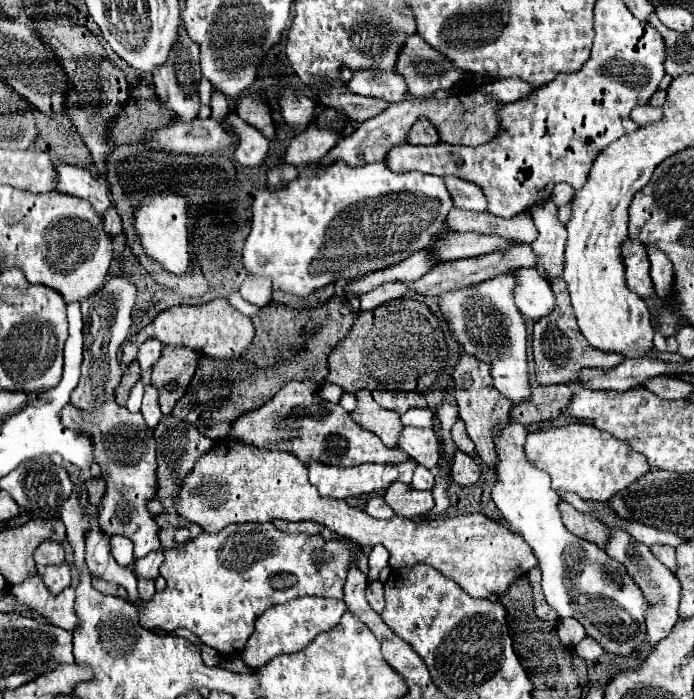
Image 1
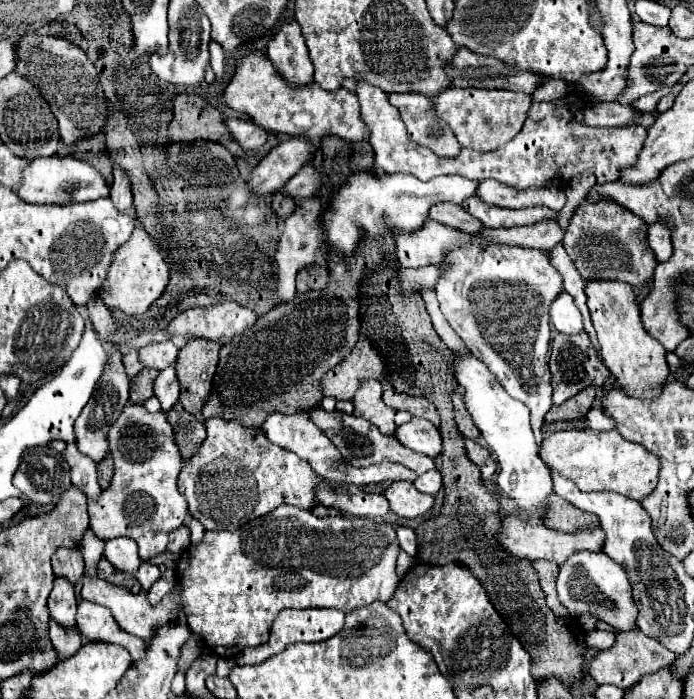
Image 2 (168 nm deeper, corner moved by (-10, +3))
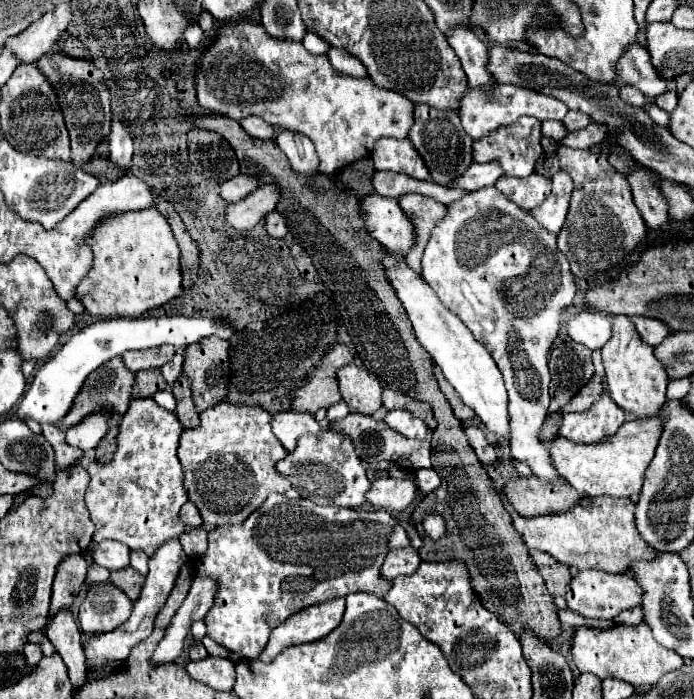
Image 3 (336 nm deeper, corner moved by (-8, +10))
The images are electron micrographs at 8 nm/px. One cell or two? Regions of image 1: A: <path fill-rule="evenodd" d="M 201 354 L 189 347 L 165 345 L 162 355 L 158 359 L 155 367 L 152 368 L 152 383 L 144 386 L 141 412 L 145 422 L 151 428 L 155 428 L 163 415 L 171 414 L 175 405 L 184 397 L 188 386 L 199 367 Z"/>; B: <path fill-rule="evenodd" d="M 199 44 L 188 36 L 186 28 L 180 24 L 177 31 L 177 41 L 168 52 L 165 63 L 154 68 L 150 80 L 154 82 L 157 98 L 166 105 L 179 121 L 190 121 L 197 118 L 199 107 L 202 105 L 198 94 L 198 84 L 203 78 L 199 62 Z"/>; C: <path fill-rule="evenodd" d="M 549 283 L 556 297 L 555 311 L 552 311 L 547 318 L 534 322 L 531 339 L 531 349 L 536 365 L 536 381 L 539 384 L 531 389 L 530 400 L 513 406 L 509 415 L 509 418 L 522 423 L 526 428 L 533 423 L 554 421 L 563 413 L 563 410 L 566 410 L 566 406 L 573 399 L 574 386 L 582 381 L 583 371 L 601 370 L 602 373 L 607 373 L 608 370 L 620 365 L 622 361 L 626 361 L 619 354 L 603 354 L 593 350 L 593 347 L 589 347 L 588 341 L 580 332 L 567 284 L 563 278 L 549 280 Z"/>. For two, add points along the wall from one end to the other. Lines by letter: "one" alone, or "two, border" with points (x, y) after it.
A: two, border (150, 384), (158, 392), (158, 404), (163, 414)
B: one
C: two, border (539, 385), (559, 385), (561, 383), (574, 385)

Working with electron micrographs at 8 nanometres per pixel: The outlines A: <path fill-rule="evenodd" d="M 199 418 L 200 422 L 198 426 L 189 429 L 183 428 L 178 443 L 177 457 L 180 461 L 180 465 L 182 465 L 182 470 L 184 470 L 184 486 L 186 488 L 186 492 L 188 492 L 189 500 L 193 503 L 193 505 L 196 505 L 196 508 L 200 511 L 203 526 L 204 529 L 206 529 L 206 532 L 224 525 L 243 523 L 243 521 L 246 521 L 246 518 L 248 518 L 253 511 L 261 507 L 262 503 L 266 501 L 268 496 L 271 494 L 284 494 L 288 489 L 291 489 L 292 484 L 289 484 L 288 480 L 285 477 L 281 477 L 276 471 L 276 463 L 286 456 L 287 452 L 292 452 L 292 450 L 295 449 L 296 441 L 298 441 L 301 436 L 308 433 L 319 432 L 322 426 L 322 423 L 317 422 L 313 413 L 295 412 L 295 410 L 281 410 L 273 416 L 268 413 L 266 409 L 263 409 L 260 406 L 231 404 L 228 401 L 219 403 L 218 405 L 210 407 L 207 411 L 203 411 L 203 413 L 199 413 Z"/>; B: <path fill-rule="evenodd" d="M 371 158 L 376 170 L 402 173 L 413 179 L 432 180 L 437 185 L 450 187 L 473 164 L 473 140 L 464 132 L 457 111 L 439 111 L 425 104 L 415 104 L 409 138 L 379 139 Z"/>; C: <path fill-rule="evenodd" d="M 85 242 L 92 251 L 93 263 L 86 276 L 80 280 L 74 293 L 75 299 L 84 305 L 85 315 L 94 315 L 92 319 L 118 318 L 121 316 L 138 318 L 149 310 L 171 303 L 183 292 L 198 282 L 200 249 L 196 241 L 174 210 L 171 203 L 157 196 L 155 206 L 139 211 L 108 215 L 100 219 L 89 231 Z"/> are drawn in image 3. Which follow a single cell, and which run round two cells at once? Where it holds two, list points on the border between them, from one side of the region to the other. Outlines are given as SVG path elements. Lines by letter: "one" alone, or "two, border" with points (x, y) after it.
A: two, border (273, 416), (270, 424), (273, 434), (287, 451)
B: two, border (409, 138), (413, 148), (427, 166), (431, 179)
C: two, border (155, 206), (167, 218), (169, 227), (178, 245), (182, 278), (181, 285), (183, 287)

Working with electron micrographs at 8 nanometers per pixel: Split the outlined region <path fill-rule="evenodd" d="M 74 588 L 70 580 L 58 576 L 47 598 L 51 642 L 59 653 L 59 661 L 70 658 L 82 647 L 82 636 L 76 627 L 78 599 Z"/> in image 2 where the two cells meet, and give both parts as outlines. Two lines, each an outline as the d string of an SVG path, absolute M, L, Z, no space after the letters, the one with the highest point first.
M63 576L54 579L52 591L48 596L50 617L63 627L76 627L77 596L75 586Z
M51 618L48 625L51 631L51 642L59 653L59 661L70 658L82 647L82 636L77 627L63 627Z

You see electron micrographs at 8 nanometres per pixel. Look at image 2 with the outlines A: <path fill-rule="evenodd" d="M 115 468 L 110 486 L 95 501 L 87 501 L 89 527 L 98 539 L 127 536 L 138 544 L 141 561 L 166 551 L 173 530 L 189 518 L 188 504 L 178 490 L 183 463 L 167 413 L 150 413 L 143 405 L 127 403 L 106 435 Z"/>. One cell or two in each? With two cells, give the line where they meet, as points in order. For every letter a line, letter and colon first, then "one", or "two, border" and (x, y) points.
A: one

